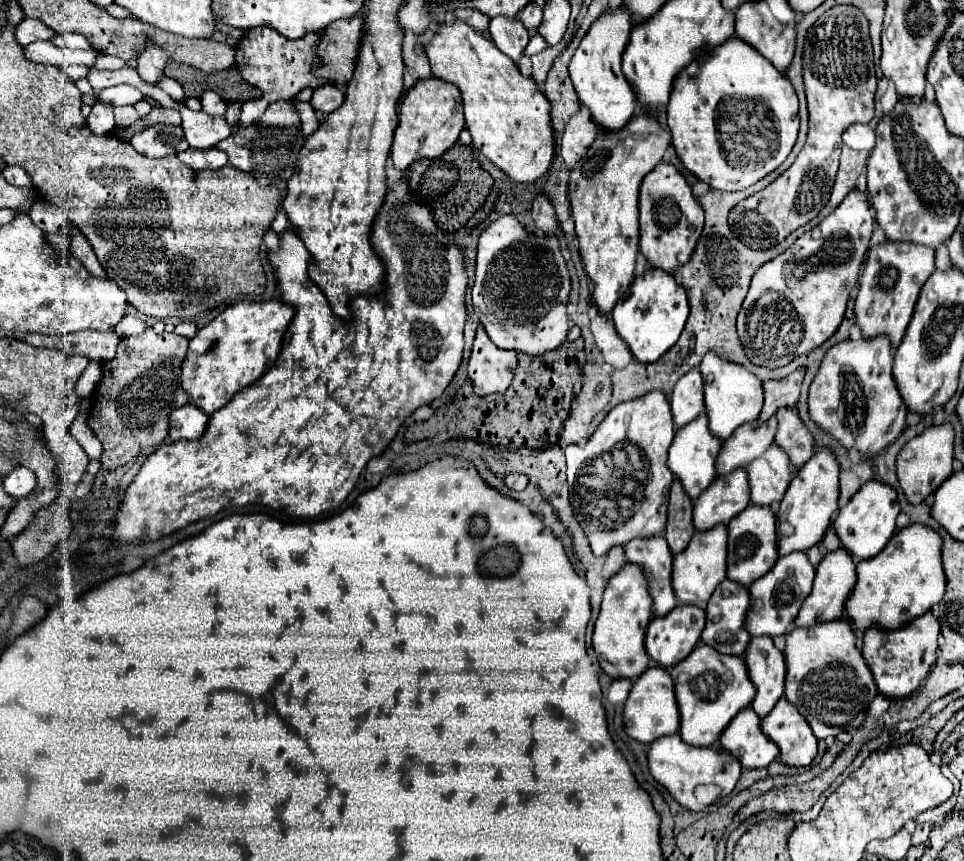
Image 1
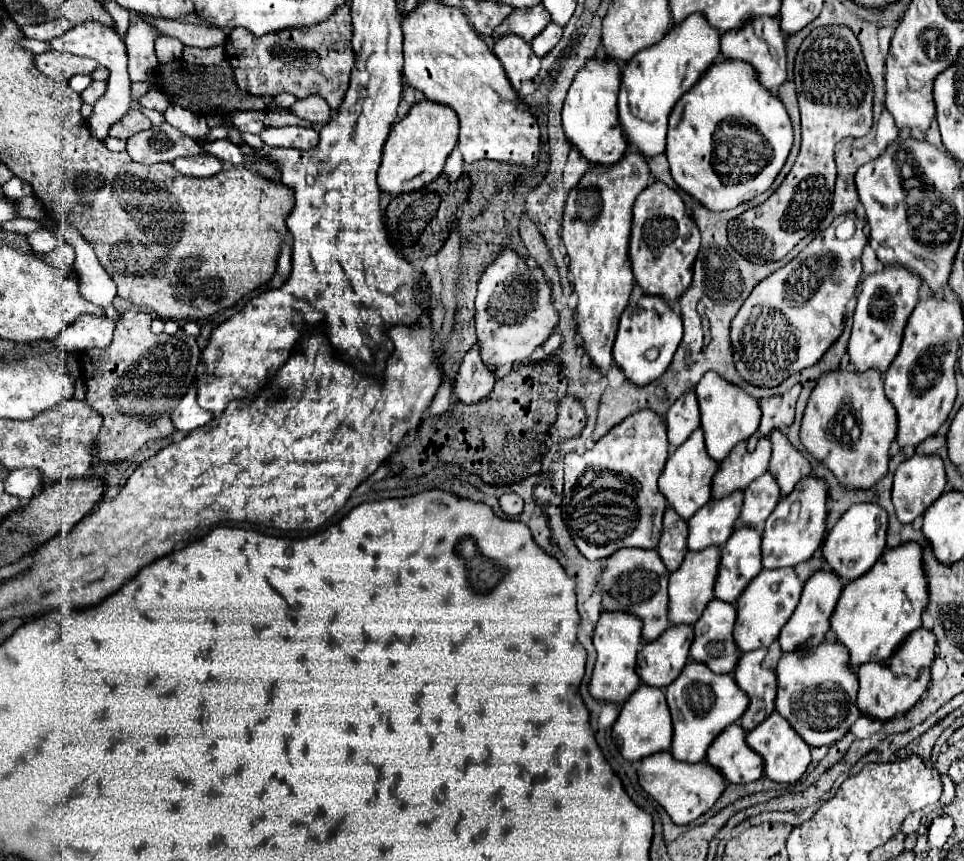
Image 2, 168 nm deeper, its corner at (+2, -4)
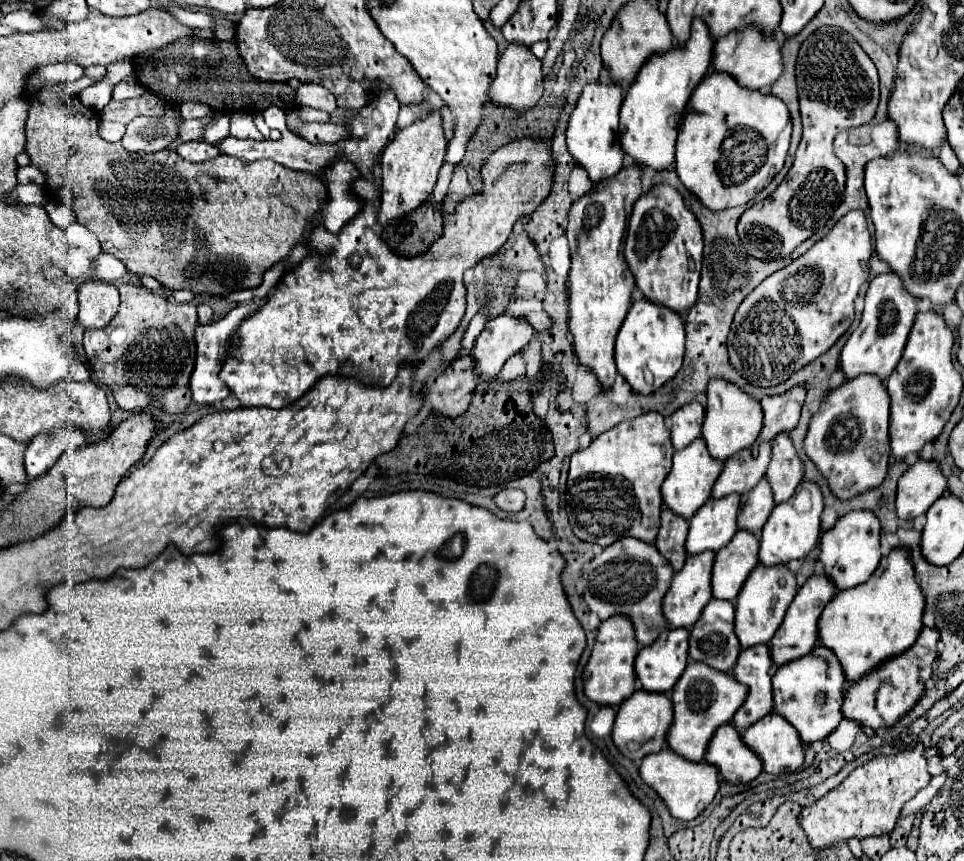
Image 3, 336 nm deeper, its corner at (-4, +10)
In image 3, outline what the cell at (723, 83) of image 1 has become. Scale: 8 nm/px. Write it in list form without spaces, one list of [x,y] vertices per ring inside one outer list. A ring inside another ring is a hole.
[[[711,72],[689,98],[677,136],[677,174],[713,210],[755,198],[783,168],[791,140],[791,116],[783,100],[741,86],[729,72]]]

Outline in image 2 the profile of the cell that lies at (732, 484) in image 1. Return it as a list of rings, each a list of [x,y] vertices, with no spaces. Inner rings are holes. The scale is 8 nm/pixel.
[[[743,492],[729,494],[727,498],[721,500],[709,500],[687,522],[689,524],[687,548],[691,552],[699,552],[709,546],[723,546],[737,526],[741,506]]]

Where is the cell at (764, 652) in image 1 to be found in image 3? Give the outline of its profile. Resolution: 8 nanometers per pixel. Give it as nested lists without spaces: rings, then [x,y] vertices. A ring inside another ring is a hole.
[[[767,644],[745,648],[739,654],[739,660],[733,668],[733,676],[749,686],[747,700],[733,716],[733,724],[739,732],[745,732],[747,726],[751,726],[753,722],[757,722],[773,710],[771,666],[773,658]]]

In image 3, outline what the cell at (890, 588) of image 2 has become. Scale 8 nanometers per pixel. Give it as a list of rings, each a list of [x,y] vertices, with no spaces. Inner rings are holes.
[[[895,548],[887,556],[881,558],[877,570],[873,572],[873,576],[867,582],[841,590],[825,606],[821,620],[819,620],[819,640],[823,646],[827,646],[835,652],[835,656],[839,658],[839,662],[845,670],[847,682],[855,682],[861,676],[865,676],[869,670],[873,670],[875,666],[885,662],[885,658],[901,654],[915,644],[915,640],[923,628],[923,622],[921,622],[923,610],[925,610],[925,596],[915,580],[915,568],[913,568],[911,556],[909,556],[907,548]]]

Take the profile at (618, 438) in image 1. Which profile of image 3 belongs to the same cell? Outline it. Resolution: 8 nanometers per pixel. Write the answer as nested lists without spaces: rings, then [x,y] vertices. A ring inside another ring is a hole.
[[[657,412],[625,420],[593,438],[587,448],[573,452],[565,492],[573,534],[599,546],[609,546],[625,536],[653,544],[661,524],[661,484],[671,470],[673,452],[665,418]]]

